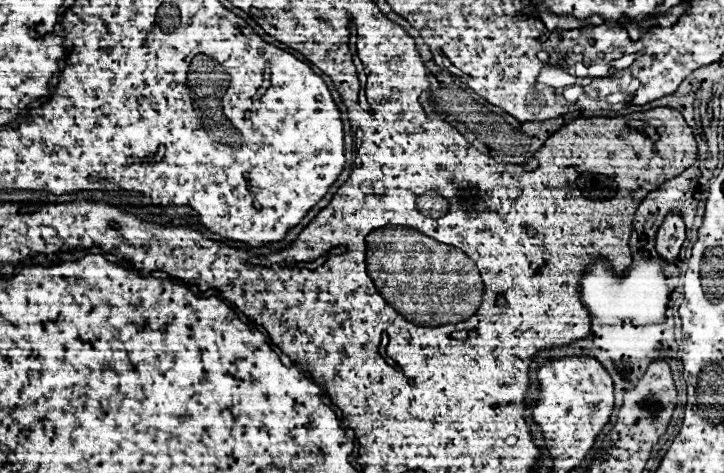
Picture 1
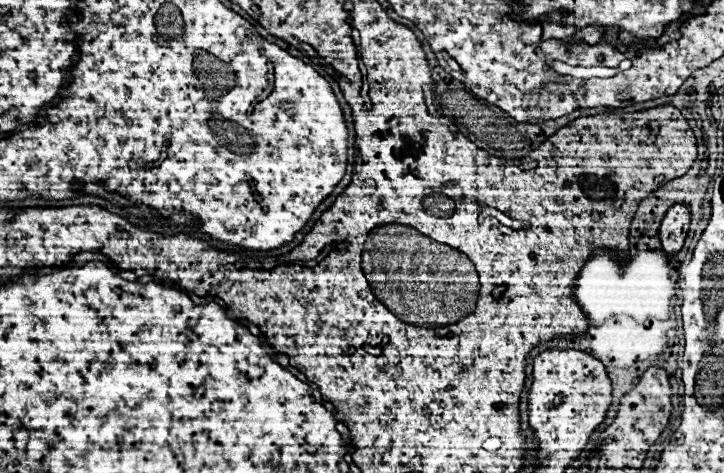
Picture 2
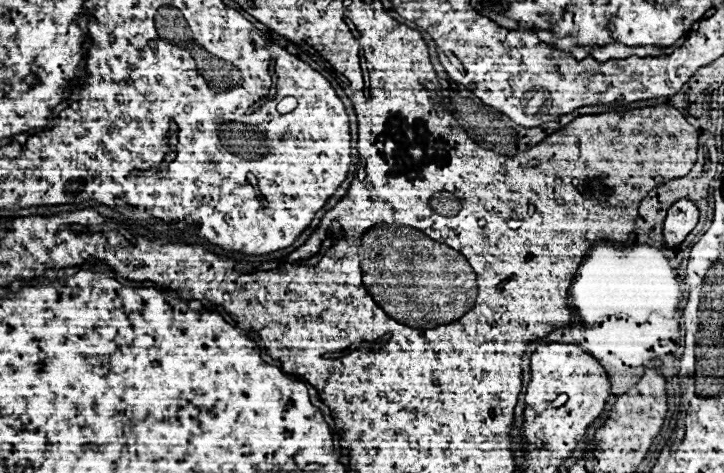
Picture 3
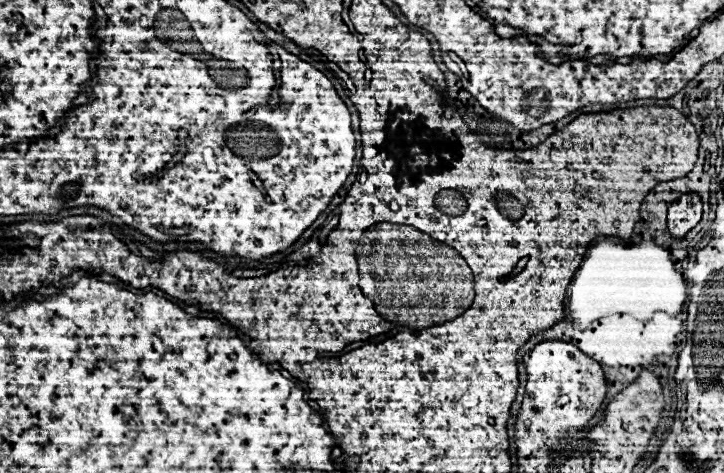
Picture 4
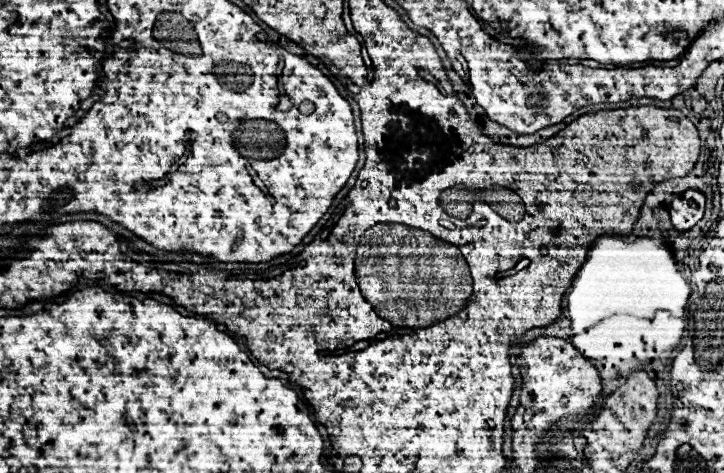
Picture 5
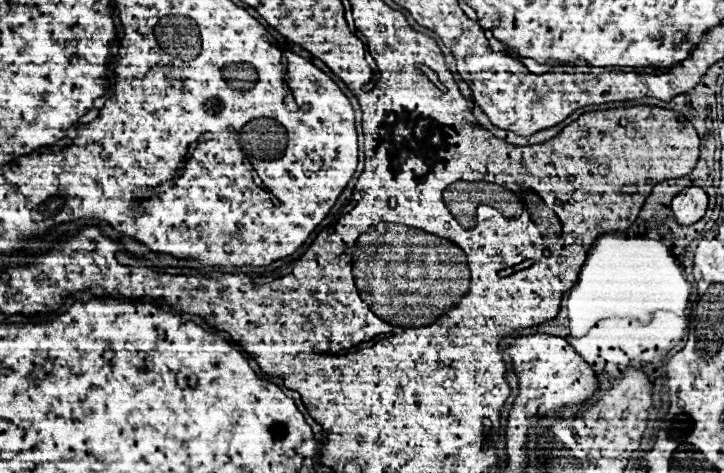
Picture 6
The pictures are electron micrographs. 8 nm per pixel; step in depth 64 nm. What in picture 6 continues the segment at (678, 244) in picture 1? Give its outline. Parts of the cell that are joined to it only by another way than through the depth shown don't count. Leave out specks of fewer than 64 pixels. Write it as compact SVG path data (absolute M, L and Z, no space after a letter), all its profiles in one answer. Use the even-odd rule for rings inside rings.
M686 188L670 204L674 220L680 226L690 226L698 222L704 216L706 206L708 206L708 196L702 188Z

